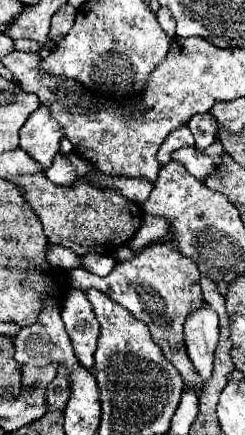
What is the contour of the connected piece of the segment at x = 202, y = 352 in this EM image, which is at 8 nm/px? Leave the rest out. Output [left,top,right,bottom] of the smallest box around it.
[184,304,218,380]

